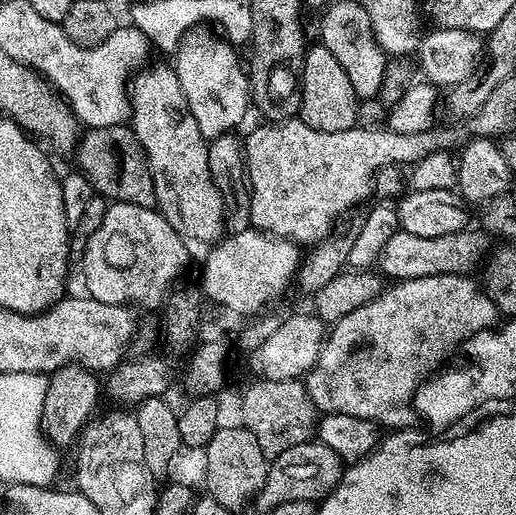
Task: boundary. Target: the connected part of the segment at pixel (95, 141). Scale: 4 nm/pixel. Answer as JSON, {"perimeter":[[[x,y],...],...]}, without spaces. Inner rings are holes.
{"perimeter":[[[131,124],[88,129],[74,150],[74,157],[80,160],[79,168],[87,173],[93,190],[99,196],[111,199],[113,202],[125,201],[134,203],[138,207],[156,209],[154,179],[150,175],[146,151],[142,143],[138,143]]]}

